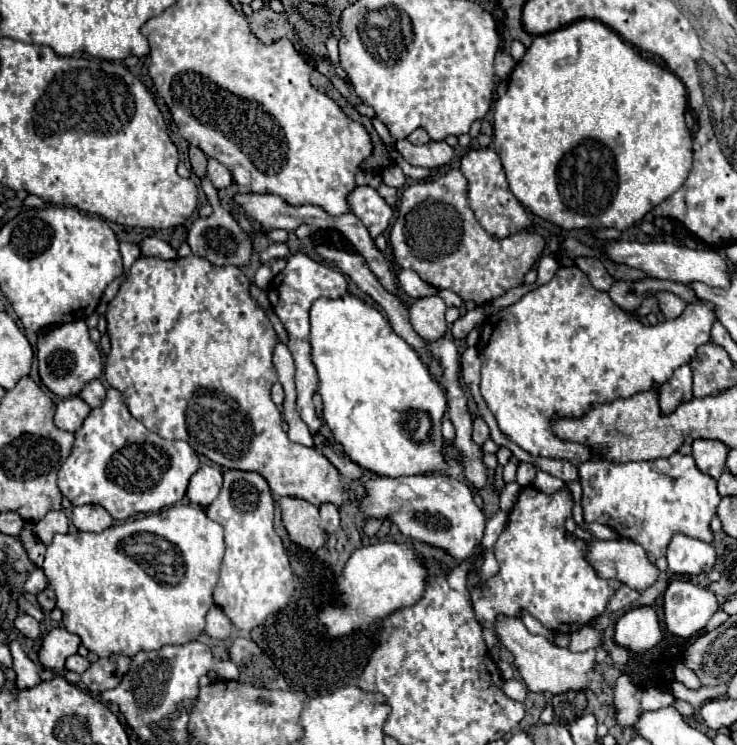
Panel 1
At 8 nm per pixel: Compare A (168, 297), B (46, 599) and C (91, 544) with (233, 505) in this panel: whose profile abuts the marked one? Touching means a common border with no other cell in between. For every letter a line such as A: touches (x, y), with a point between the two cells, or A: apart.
A: touches (257, 473)
B: apart
C: touches (223, 554)

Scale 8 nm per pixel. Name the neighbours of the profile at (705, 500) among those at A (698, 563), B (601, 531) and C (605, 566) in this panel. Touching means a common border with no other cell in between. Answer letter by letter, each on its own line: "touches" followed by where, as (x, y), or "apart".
A: touches (685, 535)
B: touches (605, 525)
C: touches (641, 545)

